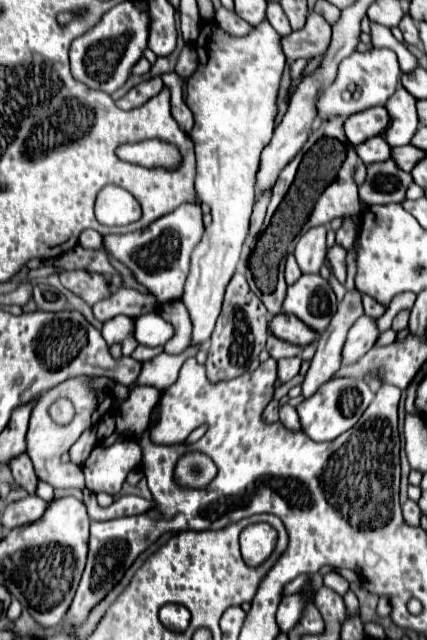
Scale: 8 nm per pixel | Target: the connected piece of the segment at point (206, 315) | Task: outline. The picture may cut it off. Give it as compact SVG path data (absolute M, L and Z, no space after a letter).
M262 21L244 37L232 37L224 33L220 27L210 25L212 37L204 43L196 41L198 51L198 69L188 79L188 107L194 113L194 129L190 137L196 149L196 193L202 201L206 201L212 209L212 225L206 227L206 233L190 259L190 275L186 279L182 303L186 303L192 323L194 323L194 345L210 339L216 319L222 311L222 301L226 293L226 285L230 283L244 239L248 235L248 221L254 205L254 175L258 171L258 159L266 143L272 139L274 131L274 115L276 115L276 93L280 85L280 77L284 71L286 57L280 49L280 35L272 29L268 21Z

